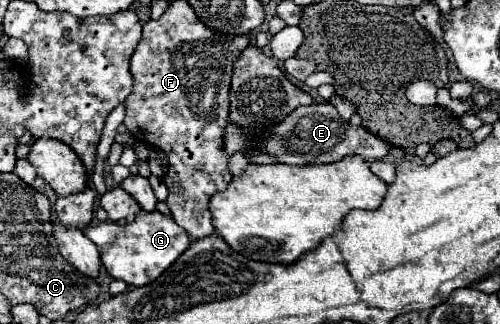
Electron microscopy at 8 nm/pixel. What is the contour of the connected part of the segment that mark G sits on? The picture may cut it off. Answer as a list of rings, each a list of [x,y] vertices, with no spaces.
[[[141,211],[133,223],[125,225],[113,221],[91,225],[83,233],[99,247],[107,273],[113,279],[121,279],[131,287],[143,287],[155,281],[191,243],[189,235],[177,223],[173,223],[173,217],[165,217],[159,211]]]

